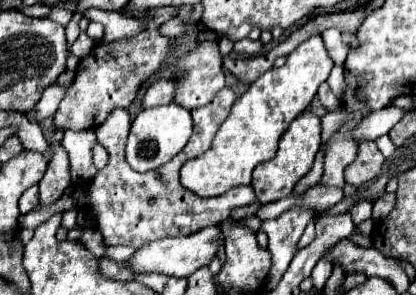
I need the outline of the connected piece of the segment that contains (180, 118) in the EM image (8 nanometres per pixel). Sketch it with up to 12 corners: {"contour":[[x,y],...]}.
{"contour":[[143,109],[125,147],[127,163],[151,171],[191,137],[189,109]]}

